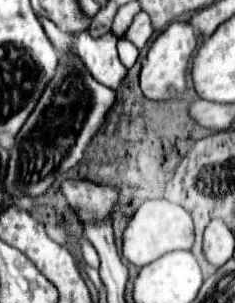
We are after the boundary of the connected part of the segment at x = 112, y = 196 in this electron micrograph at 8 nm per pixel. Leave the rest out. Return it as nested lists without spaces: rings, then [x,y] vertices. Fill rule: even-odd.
[[[64,179],[60,183],[60,189],[70,205],[70,209],[76,213],[80,221],[100,221],[100,217],[110,217],[112,209],[118,203],[118,187],[114,185],[98,185],[88,179]]]

